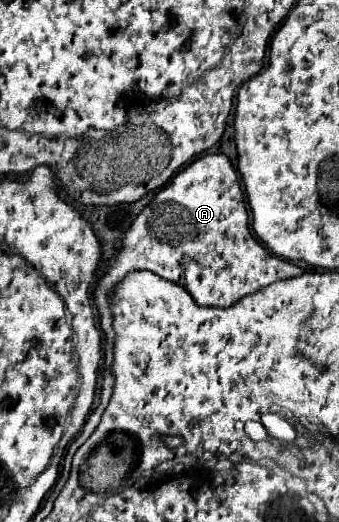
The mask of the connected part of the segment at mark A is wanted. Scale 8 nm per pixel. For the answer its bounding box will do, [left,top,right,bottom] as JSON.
[84,154,302,438]

